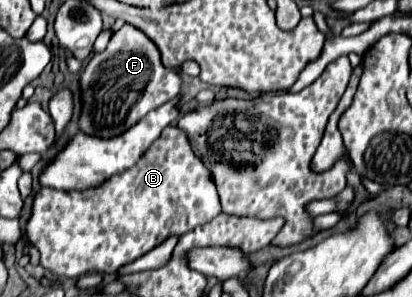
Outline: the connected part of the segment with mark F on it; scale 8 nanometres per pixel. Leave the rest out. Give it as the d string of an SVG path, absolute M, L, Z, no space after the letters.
M123 25L113 33L109 45L101 53L93 53L87 67L79 75L81 115L79 131L93 137L115 137L139 123L151 109L173 99L181 91L181 75L165 69L157 45L137 27Z

